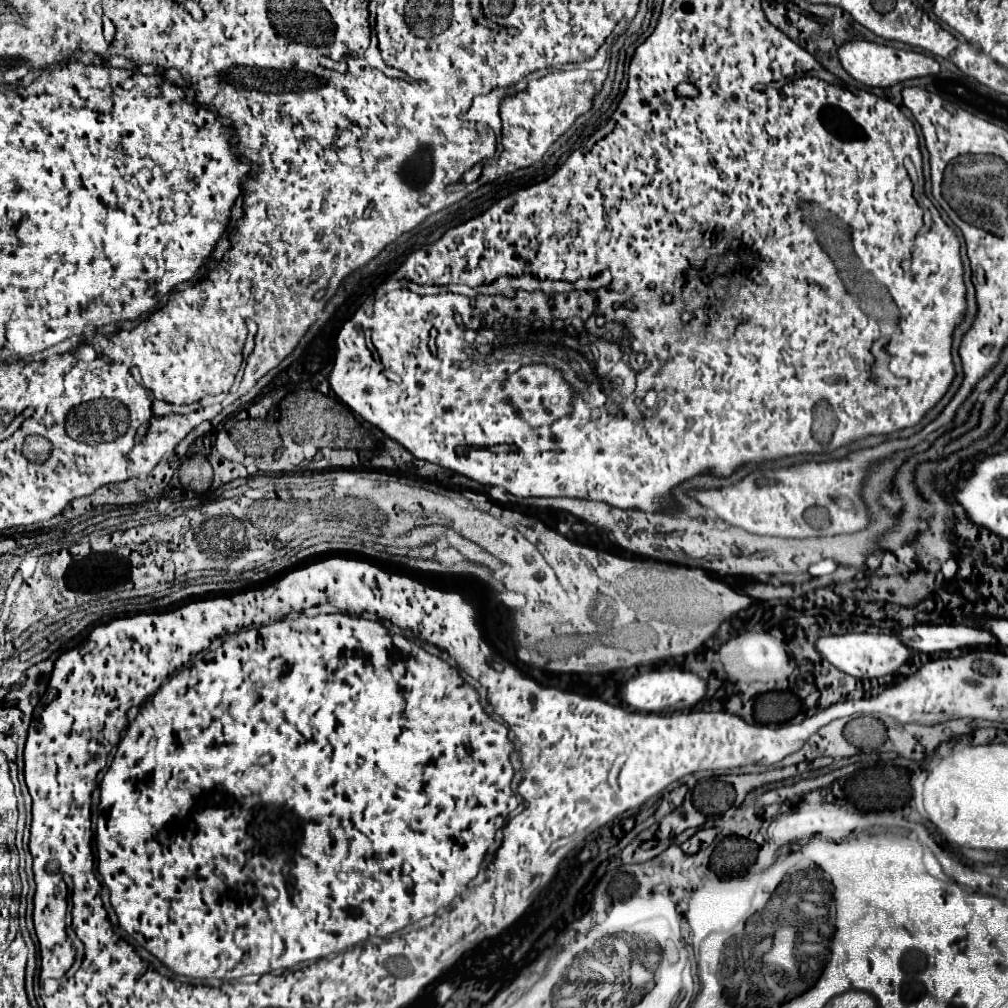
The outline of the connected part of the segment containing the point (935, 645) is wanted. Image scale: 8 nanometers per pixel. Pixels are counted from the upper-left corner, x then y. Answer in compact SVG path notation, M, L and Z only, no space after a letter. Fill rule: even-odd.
M915 625L901 629L897 637L911 651L921 651L921 653L993 645L991 635L985 635L983 631L977 631L977 627L969 625Z

